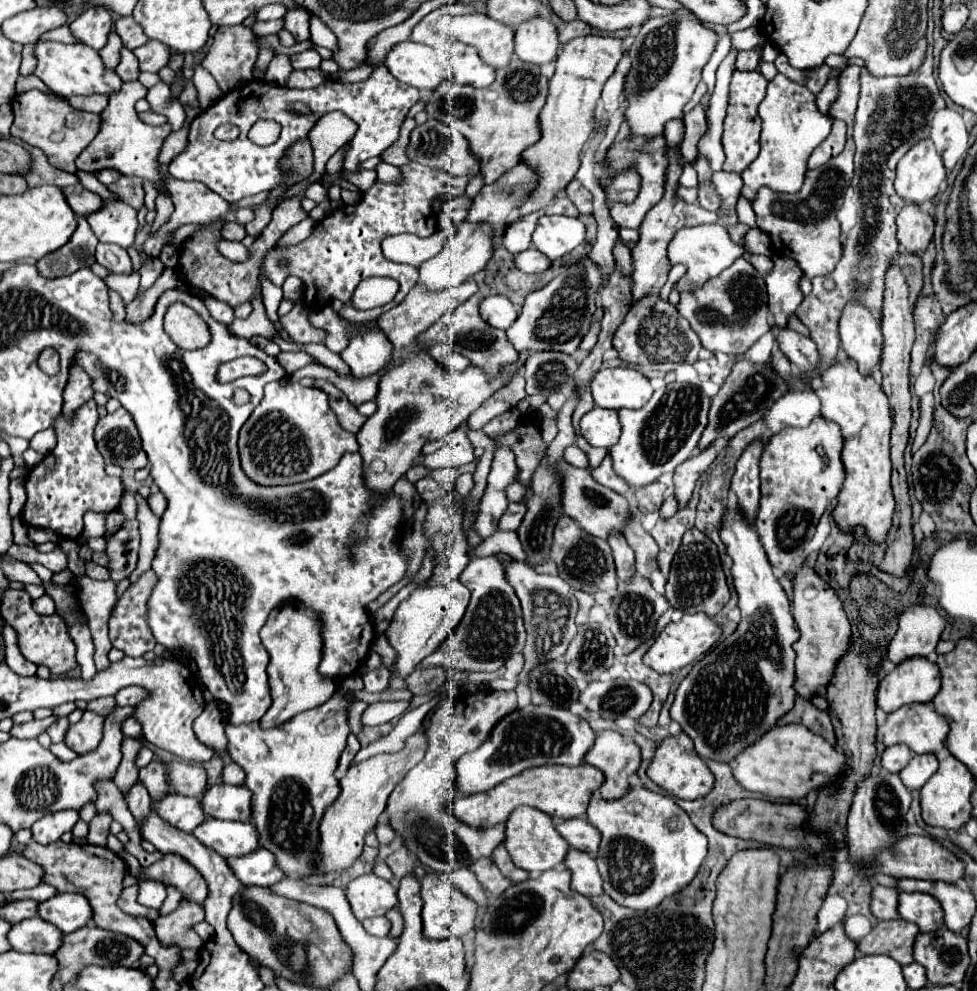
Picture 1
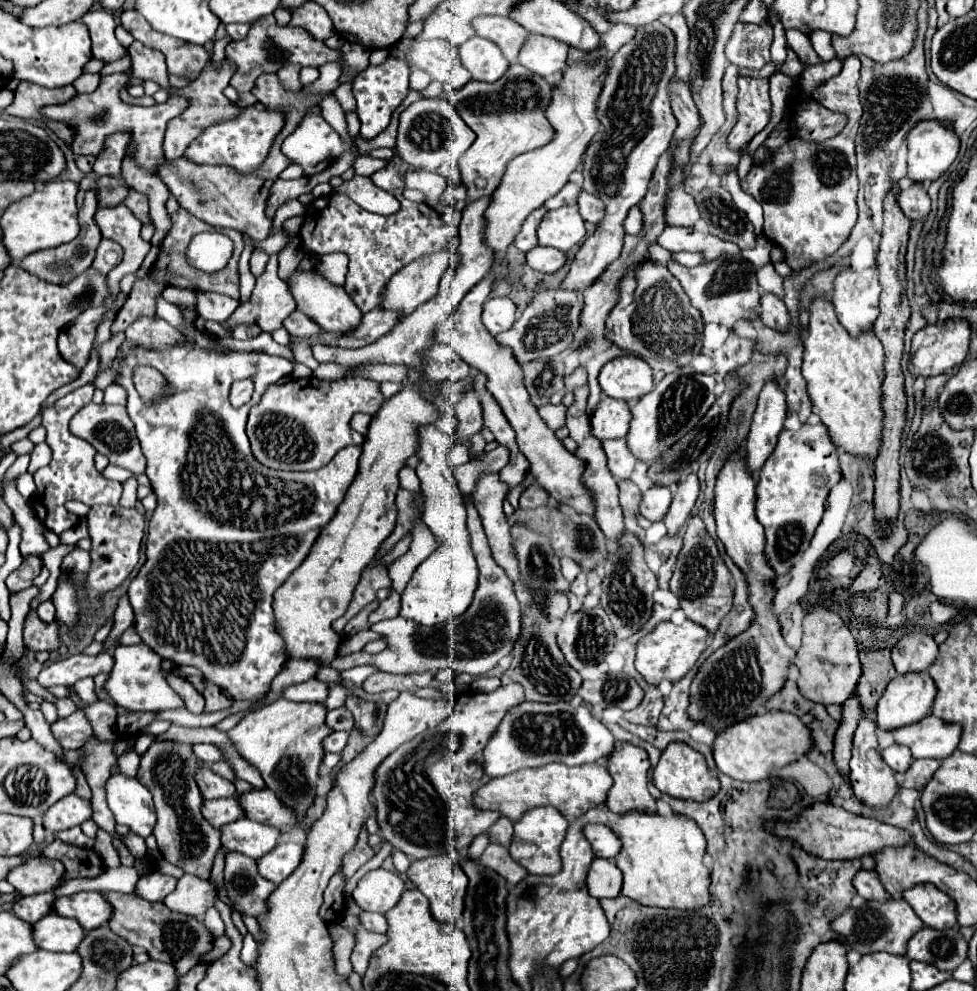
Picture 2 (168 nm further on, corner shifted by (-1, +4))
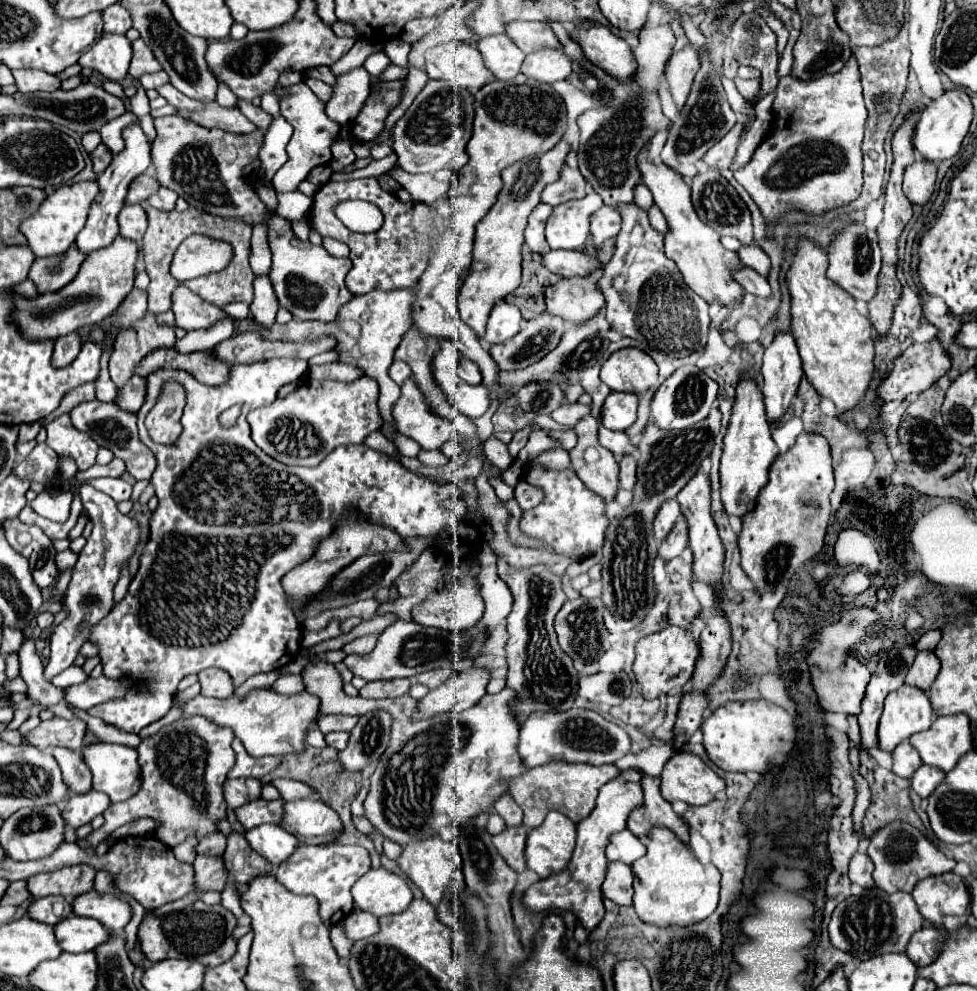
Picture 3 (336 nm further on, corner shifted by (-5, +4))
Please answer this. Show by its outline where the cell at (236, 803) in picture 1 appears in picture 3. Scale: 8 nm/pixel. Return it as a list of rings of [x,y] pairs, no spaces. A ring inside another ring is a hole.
[[[300,798],[284,802],[280,824],[296,838],[302,838],[302,842],[306,844],[328,844],[342,832],[338,814],[316,798]]]

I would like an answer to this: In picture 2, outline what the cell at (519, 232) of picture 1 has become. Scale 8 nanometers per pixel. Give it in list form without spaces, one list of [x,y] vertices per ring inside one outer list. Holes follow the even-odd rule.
[[[540,206],[540,208],[536,208],[536,210],[534,210],[526,220],[524,220],[522,230],[518,232],[518,236],[516,236],[516,240],[514,240],[514,246],[516,246],[518,250],[528,252],[530,248],[534,248],[534,246],[538,244],[536,228],[538,228],[538,224],[540,224],[540,220],[542,220],[544,214],[546,214],[546,208]]]

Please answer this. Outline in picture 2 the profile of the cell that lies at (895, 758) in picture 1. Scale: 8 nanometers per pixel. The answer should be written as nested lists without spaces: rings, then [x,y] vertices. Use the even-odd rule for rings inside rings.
[[[892,744],[888,746],[884,752],[884,762],[894,770],[894,772],[906,772],[910,762],[912,762],[912,754],[910,750],[906,750],[906,746],[898,746],[898,744]]]

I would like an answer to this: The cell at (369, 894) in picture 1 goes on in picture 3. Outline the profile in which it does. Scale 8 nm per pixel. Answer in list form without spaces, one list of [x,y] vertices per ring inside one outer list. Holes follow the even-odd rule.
[[[384,868],[368,870],[352,888],[354,902],[374,914],[374,916],[386,916],[386,914],[398,914],[404,912],[412,900],[412,892],[408,882],[392,874]]]

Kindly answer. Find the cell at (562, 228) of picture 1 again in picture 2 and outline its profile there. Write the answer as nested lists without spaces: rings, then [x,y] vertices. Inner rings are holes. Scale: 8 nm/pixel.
[[[562,206],[548,210],[538,226],[538,240],[542,246],[552,246],[568,252],[586,234],[584,220],[578,214],[578,206]]]

